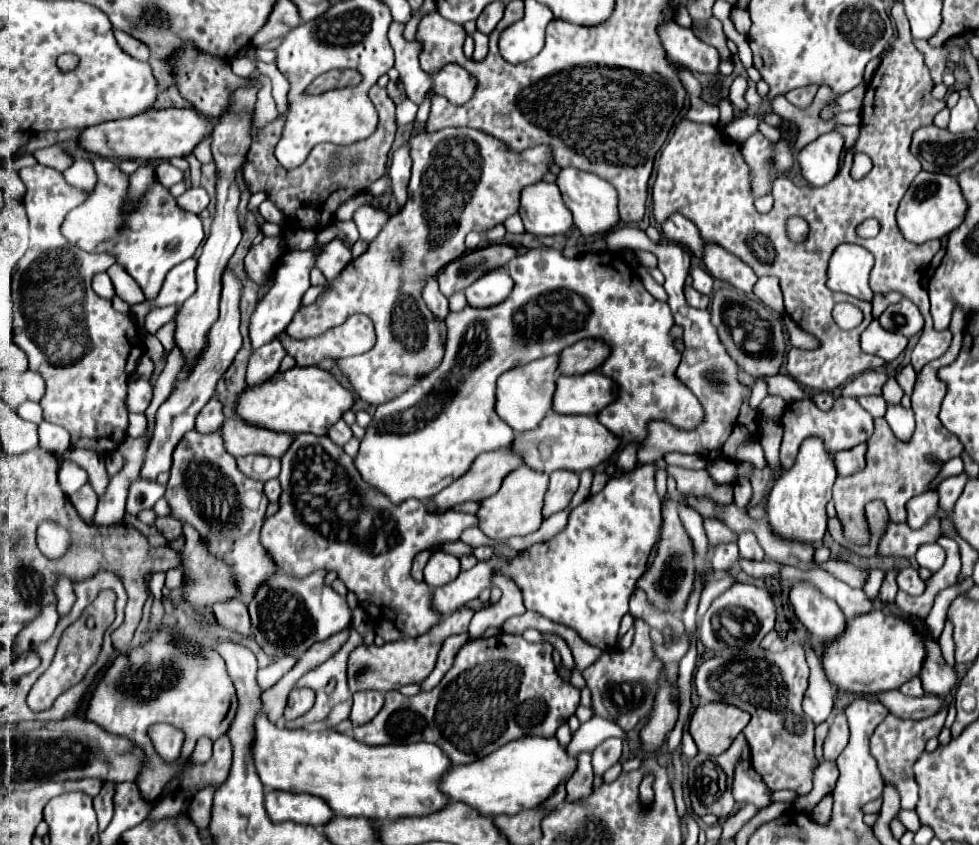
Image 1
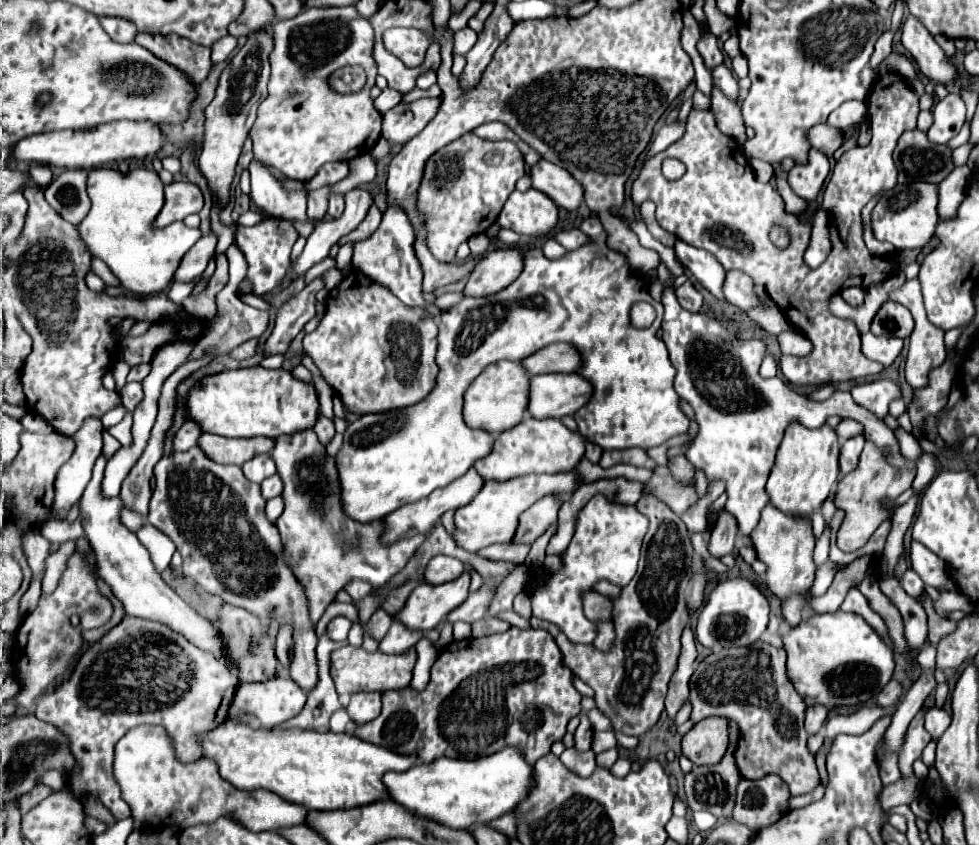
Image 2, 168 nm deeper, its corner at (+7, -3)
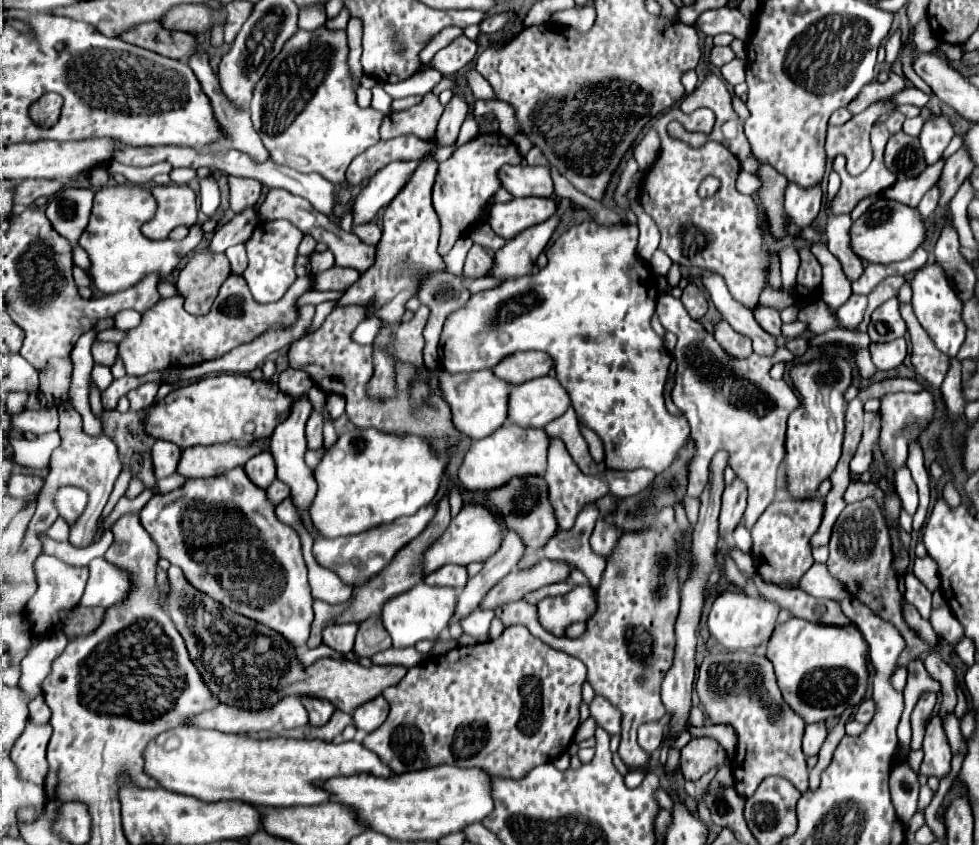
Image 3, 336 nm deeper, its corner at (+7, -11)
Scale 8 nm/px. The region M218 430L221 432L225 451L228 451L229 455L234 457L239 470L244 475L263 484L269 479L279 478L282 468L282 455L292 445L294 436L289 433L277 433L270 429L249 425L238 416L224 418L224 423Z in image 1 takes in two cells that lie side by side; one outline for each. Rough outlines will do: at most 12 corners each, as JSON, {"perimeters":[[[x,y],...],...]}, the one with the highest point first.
{"perimeters":[[[238,416],[218,429],[225,451],[282,458],[294,436],[249,425]],[[246,455],[236,462],[244,475],[263,484],[279,478],[282,458]]]}

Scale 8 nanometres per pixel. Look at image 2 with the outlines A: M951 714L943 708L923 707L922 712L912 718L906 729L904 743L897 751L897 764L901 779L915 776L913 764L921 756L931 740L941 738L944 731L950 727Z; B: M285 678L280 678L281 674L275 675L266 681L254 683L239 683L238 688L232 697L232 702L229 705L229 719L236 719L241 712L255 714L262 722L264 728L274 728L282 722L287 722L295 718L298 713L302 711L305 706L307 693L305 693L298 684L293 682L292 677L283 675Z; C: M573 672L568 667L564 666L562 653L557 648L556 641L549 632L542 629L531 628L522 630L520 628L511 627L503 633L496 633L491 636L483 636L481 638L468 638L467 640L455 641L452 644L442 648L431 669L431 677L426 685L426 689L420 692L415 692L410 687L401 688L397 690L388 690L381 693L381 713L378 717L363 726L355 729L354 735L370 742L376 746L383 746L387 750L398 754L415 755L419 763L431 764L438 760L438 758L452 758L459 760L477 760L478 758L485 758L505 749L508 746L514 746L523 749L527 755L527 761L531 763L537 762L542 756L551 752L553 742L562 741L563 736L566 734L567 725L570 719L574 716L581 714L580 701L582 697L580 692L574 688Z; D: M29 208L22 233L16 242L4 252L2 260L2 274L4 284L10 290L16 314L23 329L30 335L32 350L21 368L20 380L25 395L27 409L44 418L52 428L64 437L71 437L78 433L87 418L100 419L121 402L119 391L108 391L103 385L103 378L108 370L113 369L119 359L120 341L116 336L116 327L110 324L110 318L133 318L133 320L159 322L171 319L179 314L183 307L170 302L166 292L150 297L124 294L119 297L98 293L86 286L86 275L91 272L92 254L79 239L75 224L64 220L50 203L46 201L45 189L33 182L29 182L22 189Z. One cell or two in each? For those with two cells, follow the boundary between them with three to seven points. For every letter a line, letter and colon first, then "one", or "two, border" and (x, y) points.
A: two, border (922, 712), (923, 726), (932, 739)
B: one
C: one
D: one

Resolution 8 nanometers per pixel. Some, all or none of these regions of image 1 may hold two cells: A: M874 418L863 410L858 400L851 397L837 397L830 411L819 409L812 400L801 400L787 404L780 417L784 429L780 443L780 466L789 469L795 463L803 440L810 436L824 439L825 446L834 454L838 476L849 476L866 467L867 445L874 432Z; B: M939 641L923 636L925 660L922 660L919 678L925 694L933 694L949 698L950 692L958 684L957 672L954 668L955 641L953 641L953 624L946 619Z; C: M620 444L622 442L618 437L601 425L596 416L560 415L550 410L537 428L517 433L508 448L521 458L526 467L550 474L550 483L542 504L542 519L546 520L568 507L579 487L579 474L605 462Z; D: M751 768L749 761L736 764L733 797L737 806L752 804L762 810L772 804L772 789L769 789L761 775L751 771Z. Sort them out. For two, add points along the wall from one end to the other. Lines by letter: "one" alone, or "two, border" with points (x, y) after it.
A: two, border (865, 443), (860, 442), (848, 449), (839, 450), (834, 454)
B: two, border (938, 642), (941, 656), (948, 665), (953, 667)
C: two, border (550, 474), (554, 470), (559, 469), (571, 470), (578, 474)
D: one

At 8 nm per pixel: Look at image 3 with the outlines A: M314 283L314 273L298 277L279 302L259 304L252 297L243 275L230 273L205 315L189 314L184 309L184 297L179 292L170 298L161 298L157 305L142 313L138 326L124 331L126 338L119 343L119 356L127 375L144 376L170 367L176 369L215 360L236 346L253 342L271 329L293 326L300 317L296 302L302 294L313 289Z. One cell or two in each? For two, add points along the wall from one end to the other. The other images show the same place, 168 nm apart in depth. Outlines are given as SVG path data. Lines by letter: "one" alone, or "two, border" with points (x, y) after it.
A: one

